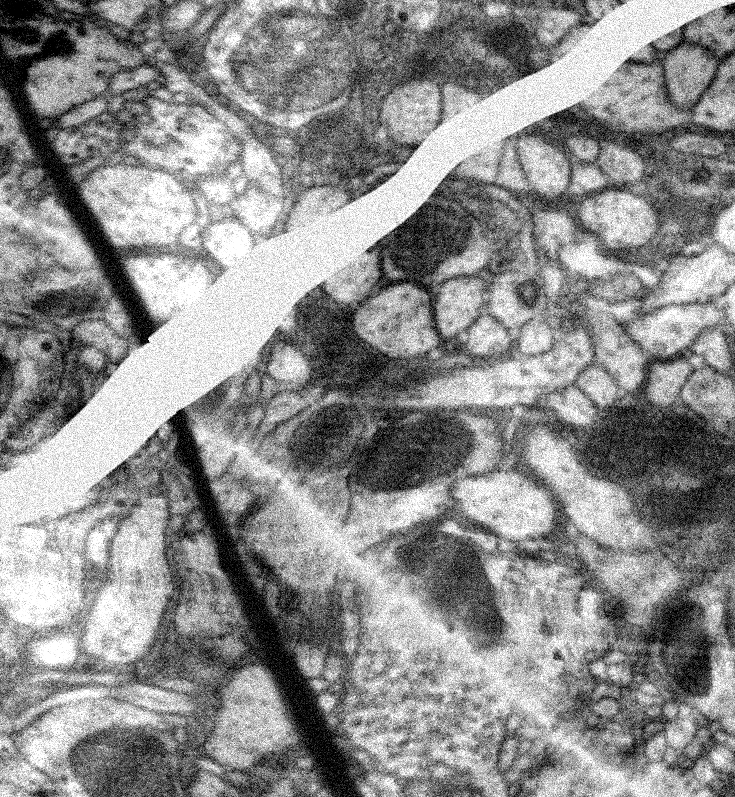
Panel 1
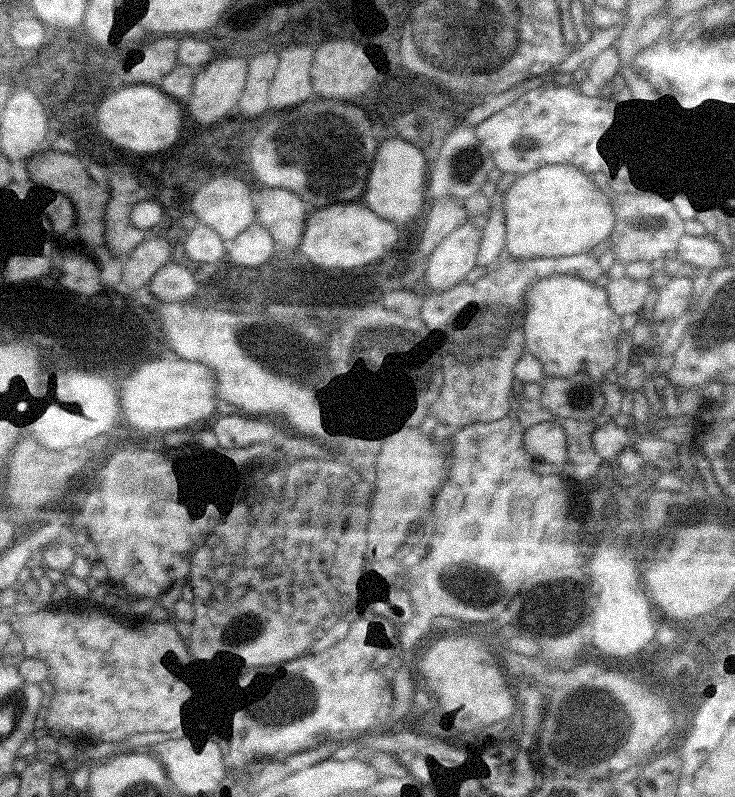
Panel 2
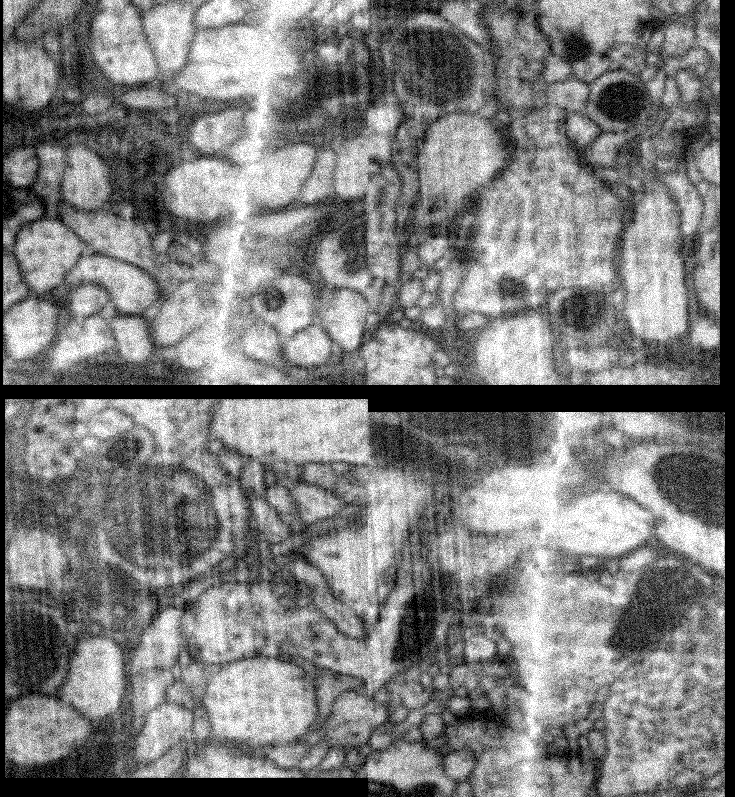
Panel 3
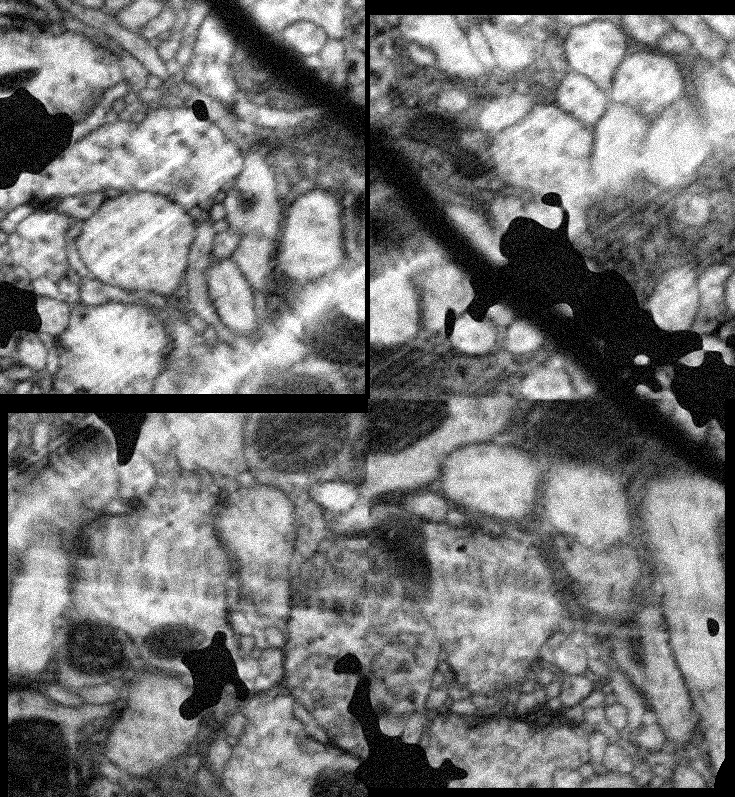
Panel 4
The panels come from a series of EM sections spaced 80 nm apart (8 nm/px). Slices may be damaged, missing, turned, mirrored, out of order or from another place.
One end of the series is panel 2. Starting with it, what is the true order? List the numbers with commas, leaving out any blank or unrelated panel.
2, 4, 3, 1

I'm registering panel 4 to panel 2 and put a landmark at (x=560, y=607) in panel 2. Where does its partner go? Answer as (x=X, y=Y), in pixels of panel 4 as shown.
(x=84, y=646)

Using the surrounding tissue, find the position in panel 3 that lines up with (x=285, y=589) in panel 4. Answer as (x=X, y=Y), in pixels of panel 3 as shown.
(x=414, y=217)

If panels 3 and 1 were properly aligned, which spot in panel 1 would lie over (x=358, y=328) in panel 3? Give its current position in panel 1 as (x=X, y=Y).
(x=444, y=314)

